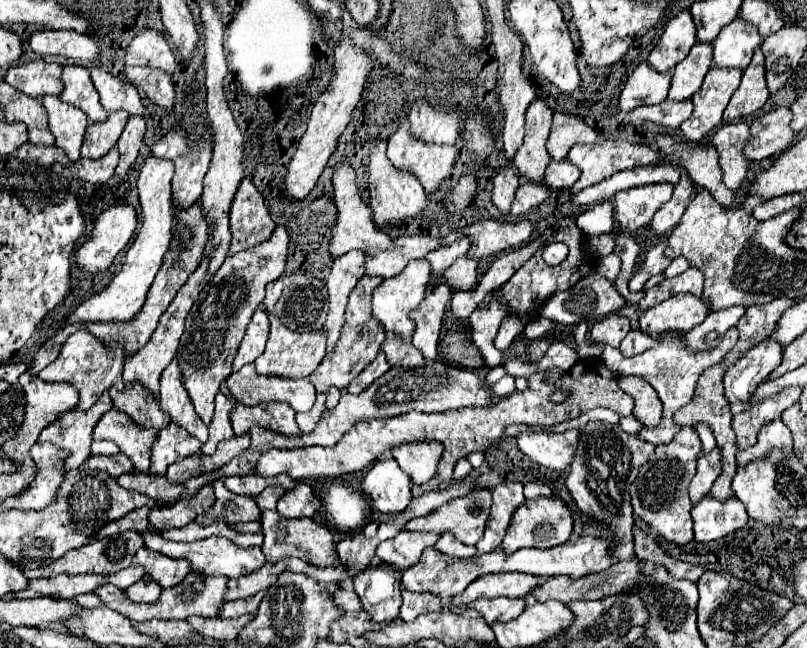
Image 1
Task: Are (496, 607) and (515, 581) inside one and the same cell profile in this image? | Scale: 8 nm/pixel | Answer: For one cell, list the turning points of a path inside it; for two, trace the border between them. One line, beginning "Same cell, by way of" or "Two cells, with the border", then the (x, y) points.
Two cells, with the border (464, 608), (467, 604), (470, 604), (471, 602), (478, 600), (479, 598), (491, 599), (496, 597), (507, 597), (524, 598), (528, 600)

